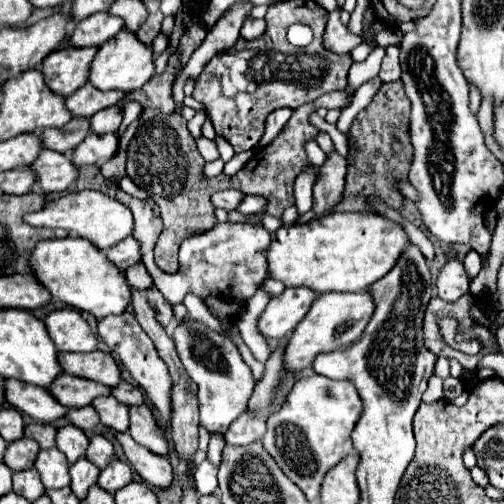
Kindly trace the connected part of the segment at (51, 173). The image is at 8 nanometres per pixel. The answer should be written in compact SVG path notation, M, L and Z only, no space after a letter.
M47 148L39 154L39 158L31 164L37 174L37 184L45 194L61 192L77 182L79 170L77 166L63 156L61 152L49 152Z

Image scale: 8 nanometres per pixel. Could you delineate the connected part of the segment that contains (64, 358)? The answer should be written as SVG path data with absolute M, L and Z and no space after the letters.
M95 350L89 354L61 352L59 362L65 372L95 380L95 382L111 386L111 388L115 388L123 380L119 366L109 352L101 352L101 350Z

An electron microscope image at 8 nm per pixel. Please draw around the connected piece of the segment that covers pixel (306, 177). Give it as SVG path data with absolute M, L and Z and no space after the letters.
M307 170L303 172L297 182L295 182L295 204L297 204L297 212L299 216L307 214L311 210L311 188L313 188L313 182L315 182L315 172L313 170Z

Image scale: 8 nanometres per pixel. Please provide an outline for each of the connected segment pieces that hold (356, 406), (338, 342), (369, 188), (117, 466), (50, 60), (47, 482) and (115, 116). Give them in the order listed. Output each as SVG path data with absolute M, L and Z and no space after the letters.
M311 374L299 378L281 412L267 420L263 448L273 456L283 474L303 490L307 500L319 498L325 472L353 452L351 432L353 424L361 418L361 408L363 404L353 384Z
M369 292L321 294L313 302L307 316L293 330L291 340L285 348L285 364L293 372L301 372L305 368L311 368L311 362L319 352L331 352L339 346L351 344L353 340L357 340L361 336L361 332L365 330L365 324L369 324L371 316L373 316L373 308L375 308L375 304L373 304L373 296L369 296Z
M401 80L381 84L379 92L371 100L367 108L363 108L351 124L351 136L357 142L355 162L347 172L345 198L337 206L339 212L349 210L369 210L365 200L371 194L377 194L391 208L403 206L403 194L397 188L397 182L409 182L409 164L413 162L413 144L409 138L409 110L411 102L405 96L405 88Z
M115 458L115 460L109 462L107 468L101 470L97 484L99 484L103 490L107 490L107 492L113 494L113 492L117 492L119 488L127 486L131 480L133 480L131 468L129 468L125 462L121 462L121 460Z
M63 46L51 52L41 64L41 72L45 76L47 86L61 96L77 92L89 80L89 64L93 62L95 54L97 48L73 46Z
M59 448L41 450L35 460L35 468L41 474L41 482L45 490L69 486L69 464Z
M117 106L103 108L95 116L91 116L91 132L95 134L107 134L107 132L117 132L119 124L123 122L123 110Z

